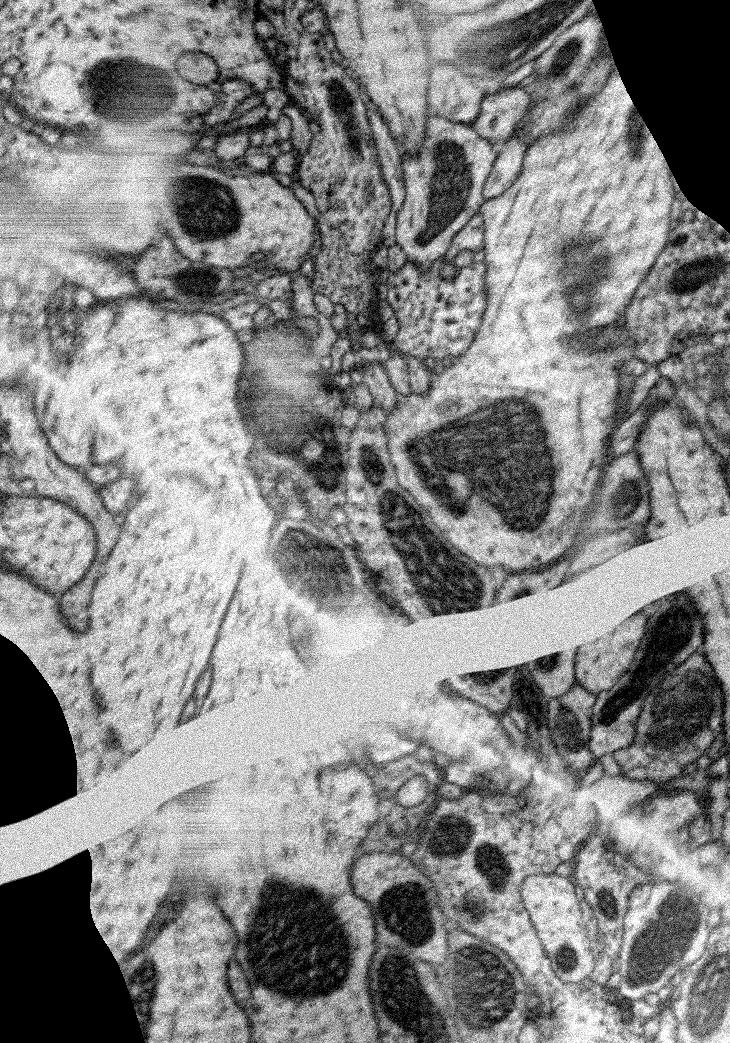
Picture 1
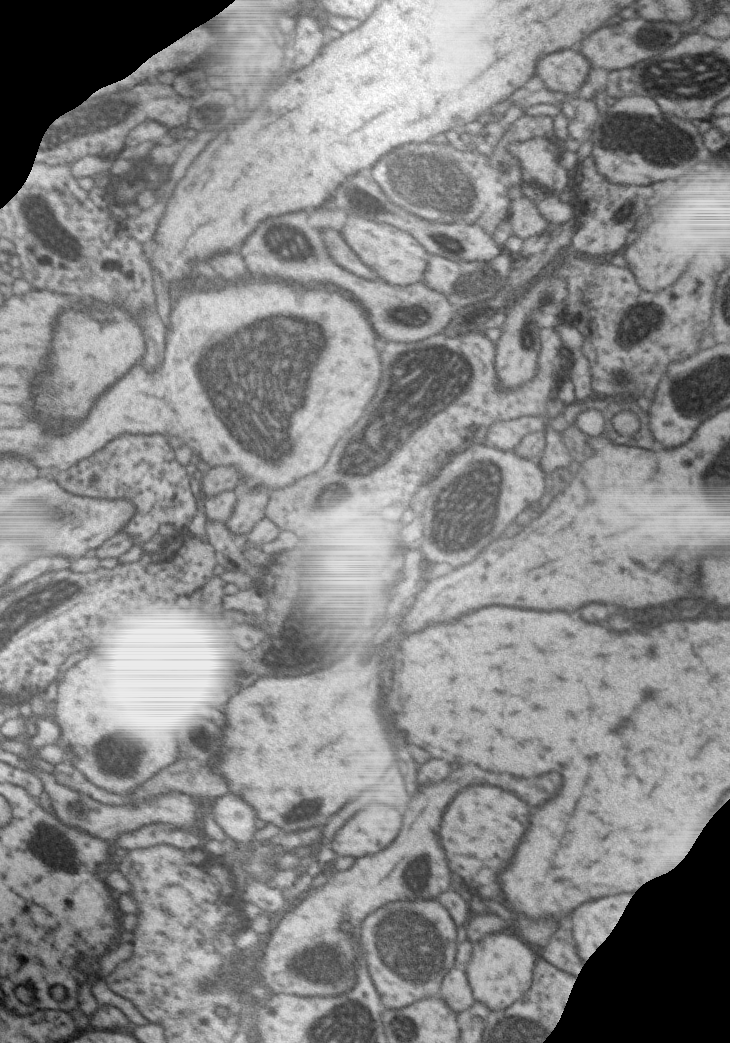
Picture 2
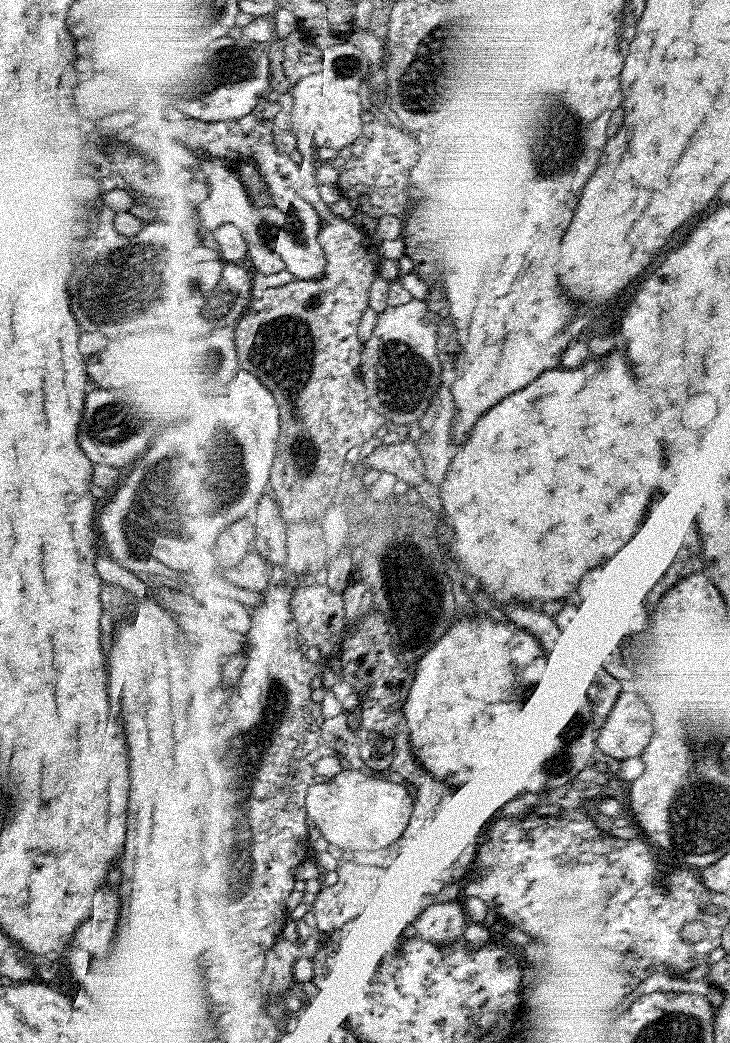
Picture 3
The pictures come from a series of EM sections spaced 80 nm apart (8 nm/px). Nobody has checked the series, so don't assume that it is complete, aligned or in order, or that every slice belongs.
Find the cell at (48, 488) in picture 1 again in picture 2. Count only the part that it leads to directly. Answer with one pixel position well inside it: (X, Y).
(313, 951)

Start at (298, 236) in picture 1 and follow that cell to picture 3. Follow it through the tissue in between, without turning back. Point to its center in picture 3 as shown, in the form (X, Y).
(349, 809)

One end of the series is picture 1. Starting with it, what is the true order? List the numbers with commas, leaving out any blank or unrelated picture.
1, 2, 3

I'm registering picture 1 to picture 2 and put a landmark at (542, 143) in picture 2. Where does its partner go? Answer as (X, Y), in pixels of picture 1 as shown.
(679, 837)

